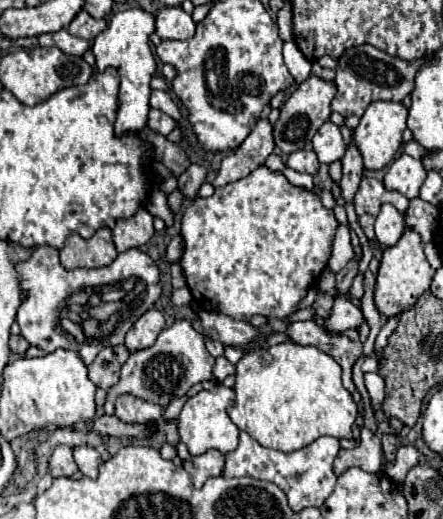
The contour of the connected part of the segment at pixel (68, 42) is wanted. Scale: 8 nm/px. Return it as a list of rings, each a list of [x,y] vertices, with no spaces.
[[[66,29],[40,35],[38,43],[40,43],[40,47],[58,47],[60,51],[64,51],[68,55],[84,55],[84,51],[90,47],[90,43],[86,39],[74,37]]]

